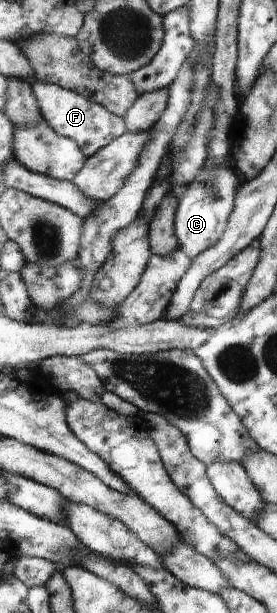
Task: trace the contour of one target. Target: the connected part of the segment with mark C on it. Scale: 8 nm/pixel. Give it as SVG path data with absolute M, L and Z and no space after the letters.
M204 167L197 177L180 189L179 209L176 210L176 235L180 240L180 248L195 259L203 254L209 247L213 247L224 235L228 227L228 219L235 209L235 193L239 185L239 179L233 171L225 167L209 169Z

